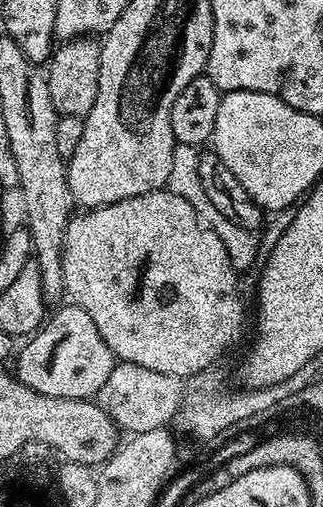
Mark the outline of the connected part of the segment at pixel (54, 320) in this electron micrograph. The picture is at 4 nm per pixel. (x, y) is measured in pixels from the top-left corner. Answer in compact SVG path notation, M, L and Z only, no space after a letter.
M62 304L45 319L44 325L25 339L26 347L16 354L16 377L32 392L61 398L93 399L116 364L114 353L104 344L92 316L77 304Z

